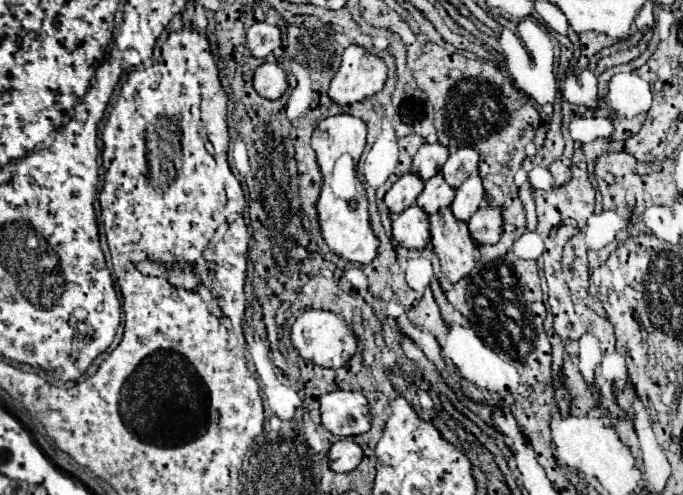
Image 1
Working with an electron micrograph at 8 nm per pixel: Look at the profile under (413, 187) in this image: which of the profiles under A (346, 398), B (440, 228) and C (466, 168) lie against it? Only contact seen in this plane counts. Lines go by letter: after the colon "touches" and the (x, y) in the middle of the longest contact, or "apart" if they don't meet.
A: apart
B: apart
C: apart

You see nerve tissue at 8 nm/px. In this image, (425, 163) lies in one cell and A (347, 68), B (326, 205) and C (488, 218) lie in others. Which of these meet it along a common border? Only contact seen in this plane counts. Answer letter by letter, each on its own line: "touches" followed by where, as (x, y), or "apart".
A: apart
B: apart
C: apart

